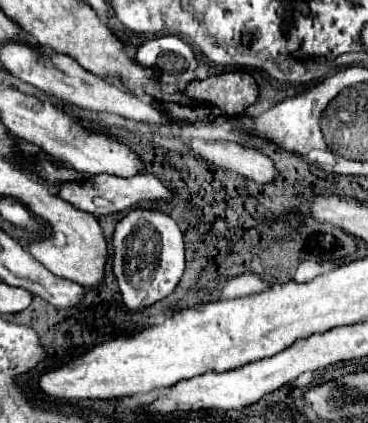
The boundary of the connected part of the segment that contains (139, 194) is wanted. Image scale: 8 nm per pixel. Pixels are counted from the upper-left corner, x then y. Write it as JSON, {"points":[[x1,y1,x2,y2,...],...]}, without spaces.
{"points":[[141,173,141,175,135,175,133,179,121,179,117,175,89,175,89,179,93,179,93,183,73,183,73,187,57,187,57,195,93,215,119,213,119,211,131,209,139,201,157,201,157,199,171,197,171,193,153,175]]}

